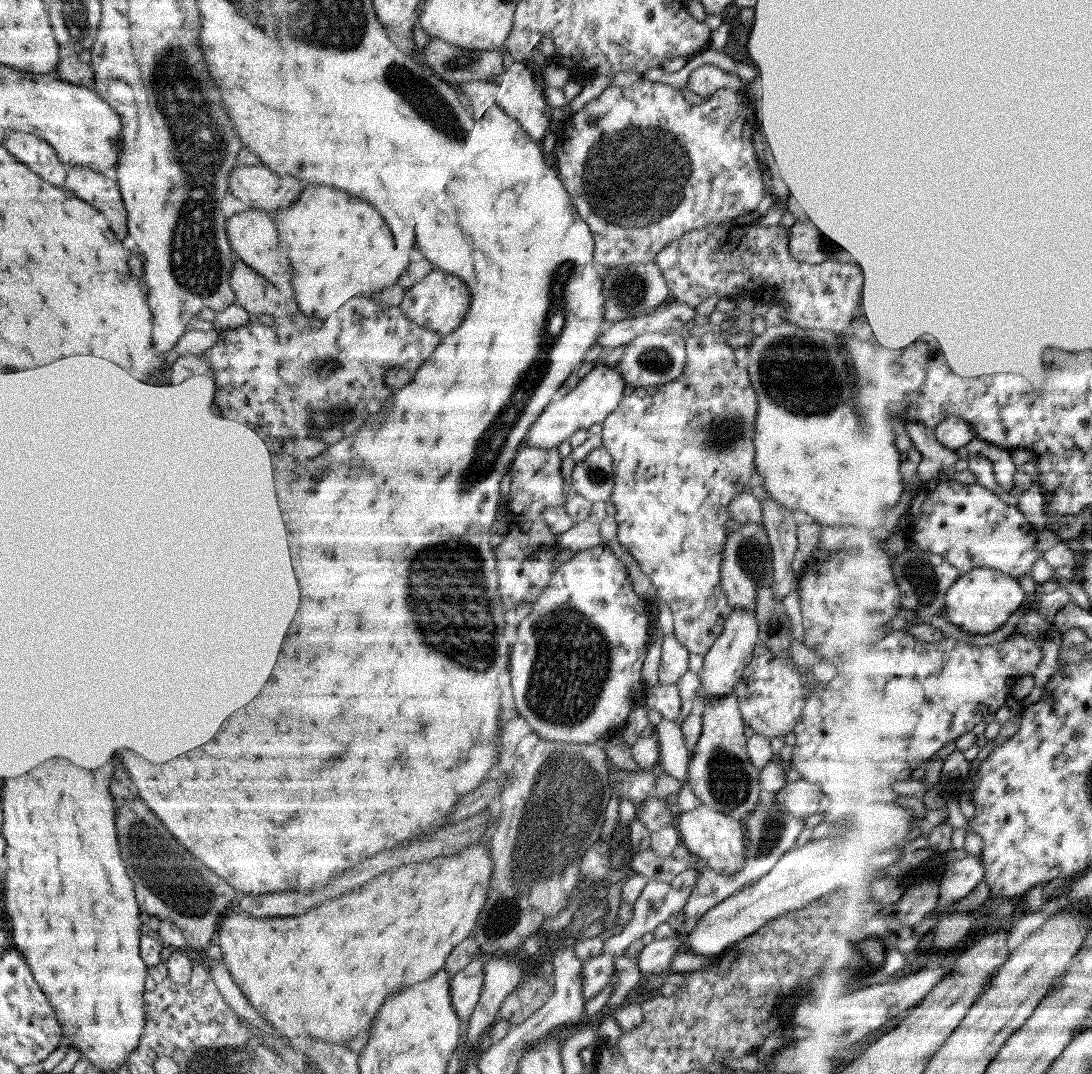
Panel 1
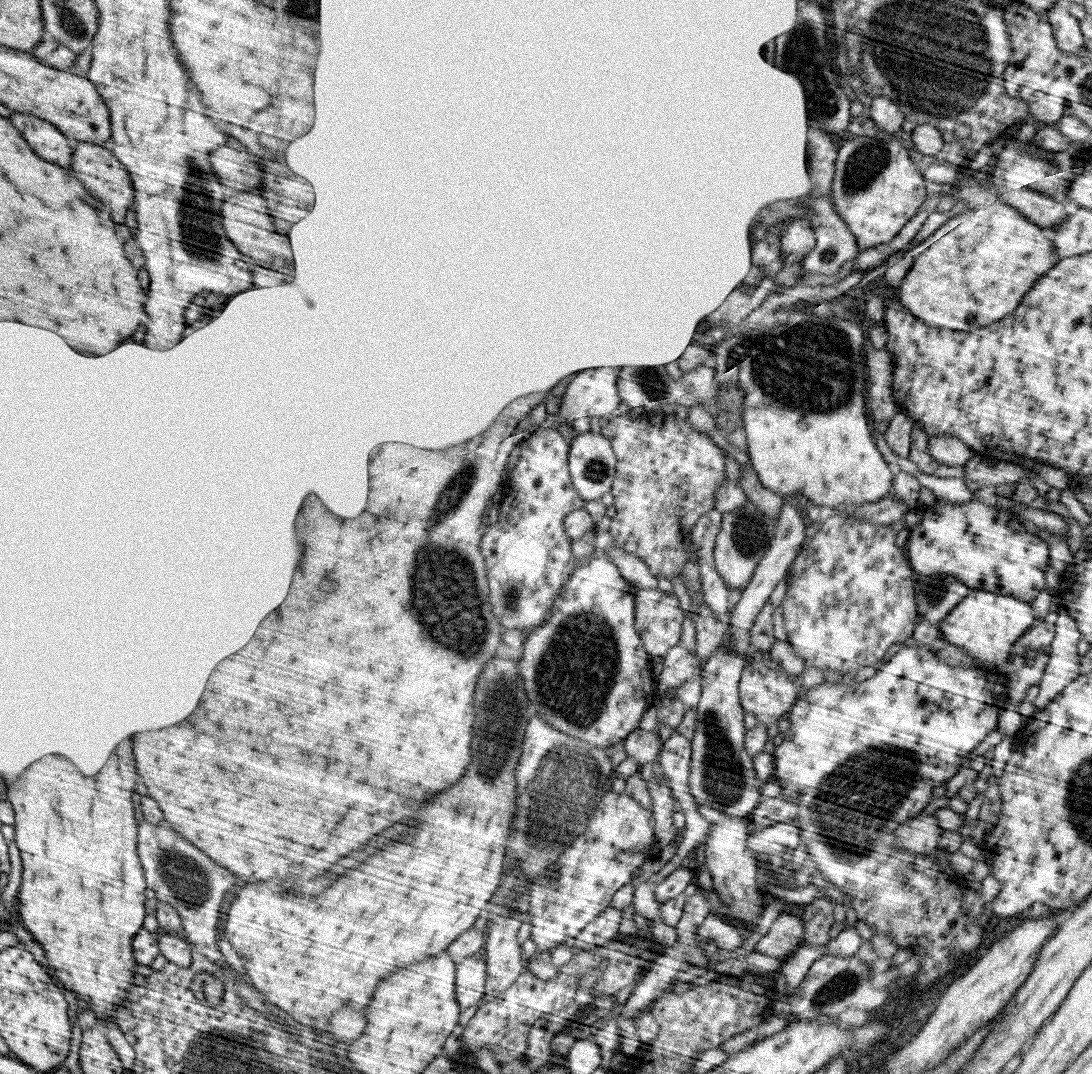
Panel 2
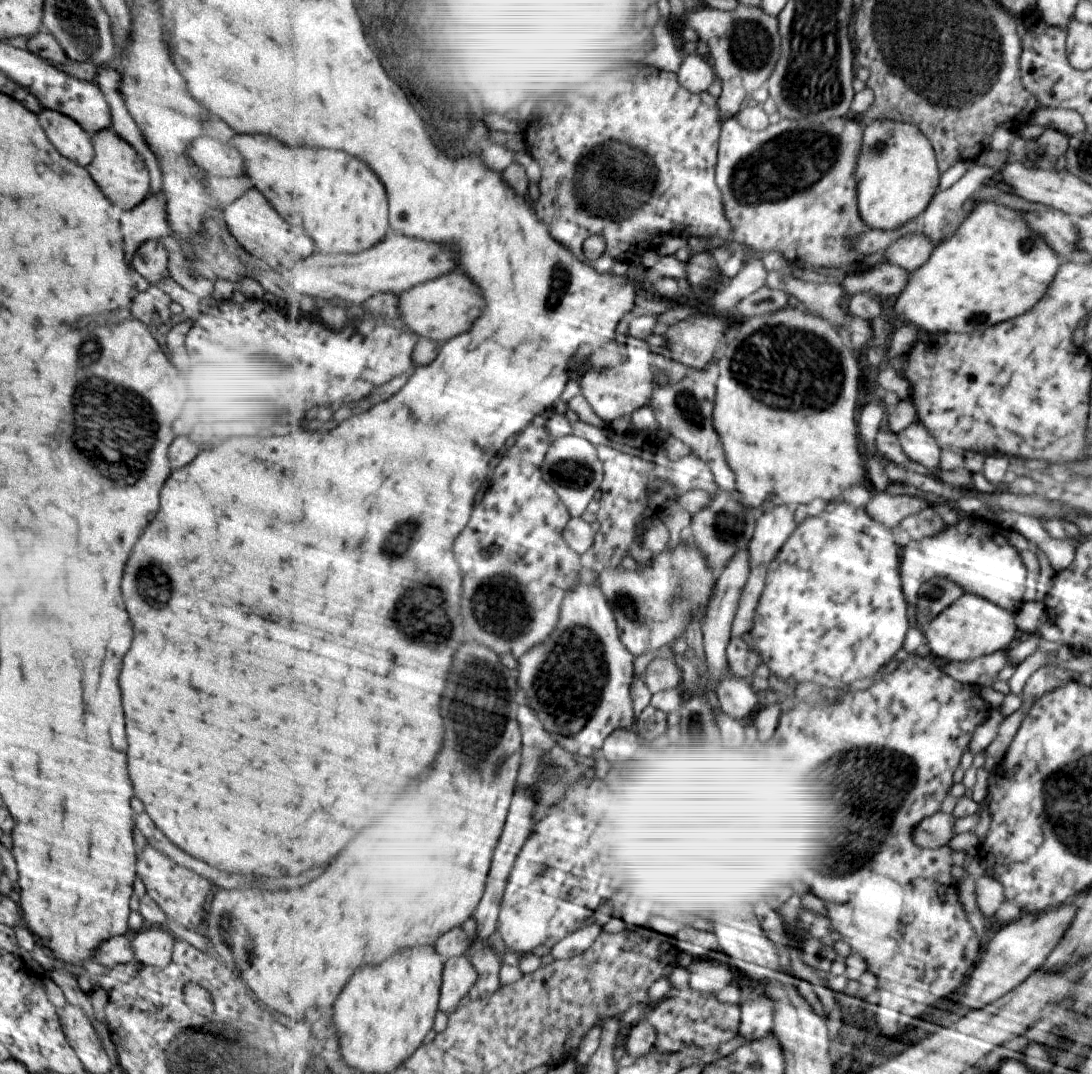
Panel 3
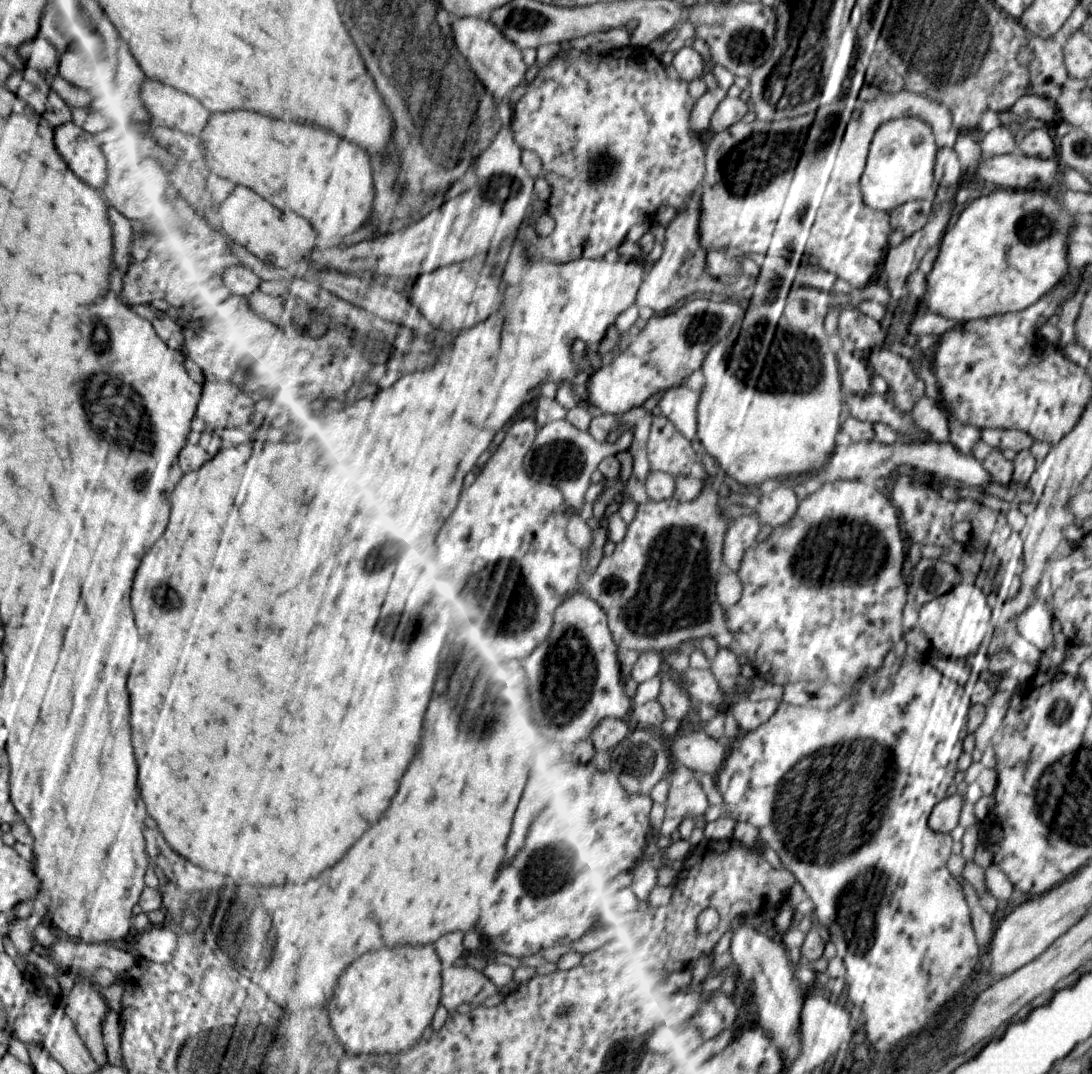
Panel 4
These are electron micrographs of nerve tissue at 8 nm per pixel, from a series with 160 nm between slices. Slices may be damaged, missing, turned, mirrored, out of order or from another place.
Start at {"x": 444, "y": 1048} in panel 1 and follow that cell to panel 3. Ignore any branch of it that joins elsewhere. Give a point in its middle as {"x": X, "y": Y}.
{"x": 383, "y": 1019}

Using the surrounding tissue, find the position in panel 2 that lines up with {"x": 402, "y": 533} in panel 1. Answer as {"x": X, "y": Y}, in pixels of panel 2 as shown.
{"x": 406, "y": 529}

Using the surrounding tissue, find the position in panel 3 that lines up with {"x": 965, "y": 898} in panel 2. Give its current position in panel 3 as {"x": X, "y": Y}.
{"x": 953, "y": 903}

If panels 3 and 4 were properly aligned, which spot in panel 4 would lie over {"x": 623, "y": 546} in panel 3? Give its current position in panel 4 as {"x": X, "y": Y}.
{"x": 617, "y": 537}

